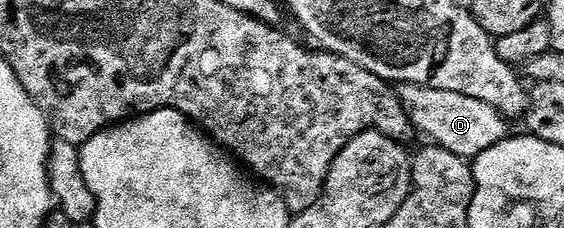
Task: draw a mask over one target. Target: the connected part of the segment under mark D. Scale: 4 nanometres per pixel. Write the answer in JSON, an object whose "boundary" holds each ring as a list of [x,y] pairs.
{"boundary":[[[413,83],[403,84],[398,94],[413,128],[428,138],[425,140],[463,159],[475,160],[476,156],[486,153],[486,149],[509,138],[509,120],[505,119],[502,113],[498,113],[498,109],[486,105],[486,101],[466,97],[462,93],[446,93],[446,89],[430,89]]]}

